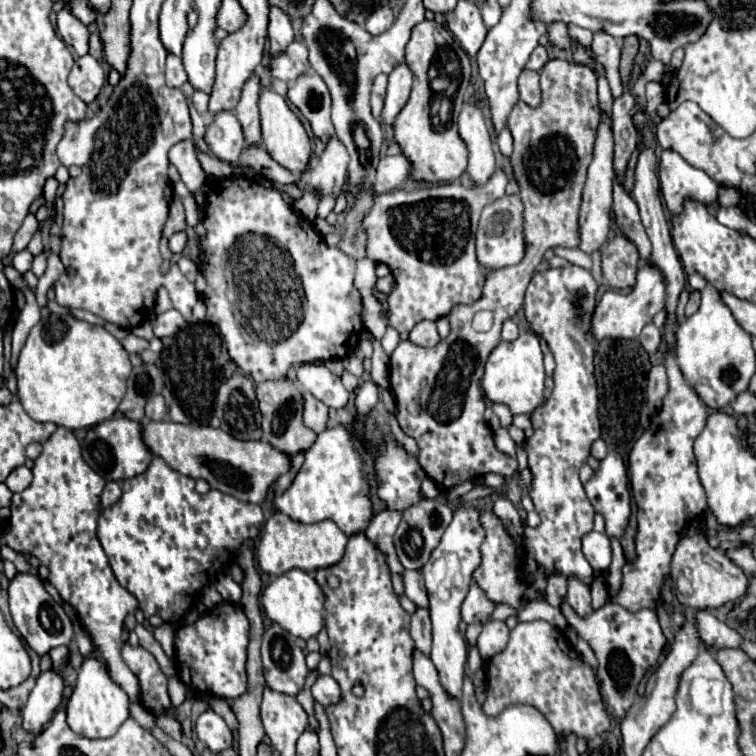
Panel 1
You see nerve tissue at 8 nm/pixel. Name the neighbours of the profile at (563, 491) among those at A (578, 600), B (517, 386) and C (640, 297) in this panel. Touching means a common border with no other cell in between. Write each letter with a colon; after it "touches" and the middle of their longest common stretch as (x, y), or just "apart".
A: touches (580, 579)
B: touches (532, 332)
C: touches (591, 322)

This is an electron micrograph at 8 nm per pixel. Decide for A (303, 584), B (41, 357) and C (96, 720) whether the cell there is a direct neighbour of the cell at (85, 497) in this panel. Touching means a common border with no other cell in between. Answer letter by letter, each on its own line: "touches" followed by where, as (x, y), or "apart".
A: apart
B: touches (65, 427)
C: touches (112, 679)

